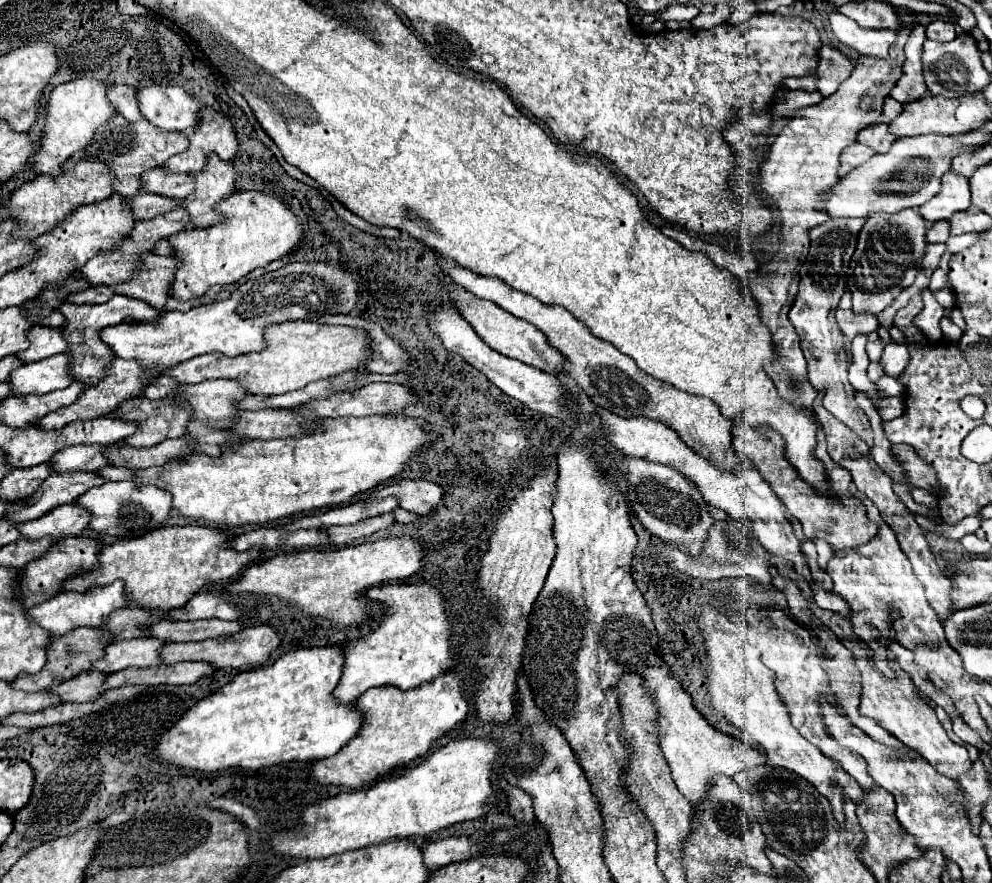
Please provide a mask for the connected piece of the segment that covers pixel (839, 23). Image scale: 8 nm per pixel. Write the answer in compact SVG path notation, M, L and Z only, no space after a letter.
M833 12L829 16L829 22L831 22L833 34L841 44L867 56L883 58L897 38L893 30L865 30L857 26L857 22L853 22L851 18L843 16L841 12Z

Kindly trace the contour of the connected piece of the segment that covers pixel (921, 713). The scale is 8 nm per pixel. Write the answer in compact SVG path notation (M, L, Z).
M863 662L859 664L859 670L861 670L861 678L863 678L861 712L865 716L877 718L877 722L881 722L881 726L885 726L885 730L889 730L891 734L897 734L897 738L901 738L901 742L905 742L909 748L915 748L937 772L941 772L949 778L959 780L959 774L963 774L971 768L965 746L959 746L949 740L949 736L943 730L941 722L937 720L933 708L927 702L923 702L923 698L919 694L915 694L915 686L907 674L887 678L881 672L877 672L875 668L865 666Z

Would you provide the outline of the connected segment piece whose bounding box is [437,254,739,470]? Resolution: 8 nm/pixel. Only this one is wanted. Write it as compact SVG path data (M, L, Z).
M437 254L437 262L439 262L441 270L453 278L453 282L457 282L465 290L473 292L477 298L491 300L497 306L501 306L503 310L507 310L509 314L523 318L523 320L531 322L537 330L541 330L547 336L547 342L557 352L563 354L565 374L569 378L573 378L585 390L585 394L589 394L593 404L607 408L607 410L615 410L615 414L621 414L627 418L645 416L645 418L665 422L667 426L673 426L673 430L677 430L677 434L681 434L685 444L689 444L697 454L705 456L717 468L733 470L739 466L739 458L731 444L733 424L731 424L731 420L727 420L719 414L717 406L713 406L713 402L709 402L709 398L681 392L671 384L653 380L647 372L643 372L635 364L633 358L621 354L613 344L591 336L589 328L583 326L581 322L577 322L577 318L573 318L573 314L567 312L565 308L547 306L533 296L517 292L515 288L507 286L499 278L475 274L473 270L463 268L455 262L449 262L449 260L441 258L439 254Z

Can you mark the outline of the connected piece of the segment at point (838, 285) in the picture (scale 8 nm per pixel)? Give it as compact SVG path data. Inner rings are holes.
M829 218L827 222L809 230L811 248L807 260L799 272L799 292L789 310L789 320L793 322L797 334L801 336L801 350L809 364L809 380L817 390L823 390L823 406L835 414L843 424L859 434L861 440L873 446L873 430L865 412L857 406L853 398L853 388L847 380L847 354L843 348L843 334L835 322L837 304L845 292L845 274L849 260L857 246L857 234L861 232L865 218Z

